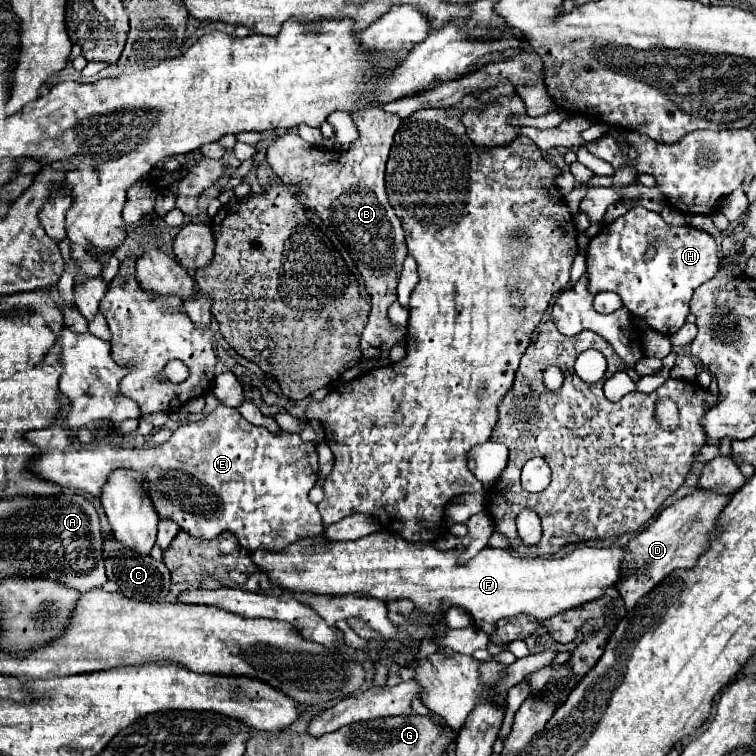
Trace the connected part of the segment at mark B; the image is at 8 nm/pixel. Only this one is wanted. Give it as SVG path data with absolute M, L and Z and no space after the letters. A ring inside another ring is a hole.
M376 107L360 109L352 113L352 119L360 131L360 139L356 139L348 151L322 151L294 133L280 135L266 151L266 161L282 179L282 183L300 187L300 203L306 209L316 211L330 227L330 231L334 231L346 245L360 275L364 277L366 293L372 299L370 319L360 339L362 363L348 369L342 375L344 381L358 377L368 363L388 365L390 349L406 335L406 329L392 329L392 323L388 323L386 317L386 309L396 301L396 285L400 279L398 275L404 257L408 255L404 229L388 203L384 187L384 169L392 147L392 137L400 127L400 117L386 113L382 107Z

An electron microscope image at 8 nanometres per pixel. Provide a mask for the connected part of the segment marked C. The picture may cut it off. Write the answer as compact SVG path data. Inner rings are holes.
M112 535L104 539L104 563L106 563L106 575L110 581L116 581L120 591L138 601L164 601L170 593L170 571L162 561L154 561L150 555L132 553L132 549L124 549Z

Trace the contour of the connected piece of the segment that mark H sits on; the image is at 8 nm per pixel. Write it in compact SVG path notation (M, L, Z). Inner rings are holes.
M640 205L618 217L614 223L604 225L602 231L588 243L588 291L594 295L600 291L612 291L620 295L624 307L632 315L644 317L646 323L662 335L674 335L684 325L686 315L690 313L690 299L694 289L710 281L718 267L718 245L708 233L700 233L700 229L694 227L672 227L658 213L652 213ZM650 245L656 247L656 255L646 259L644 255Z

